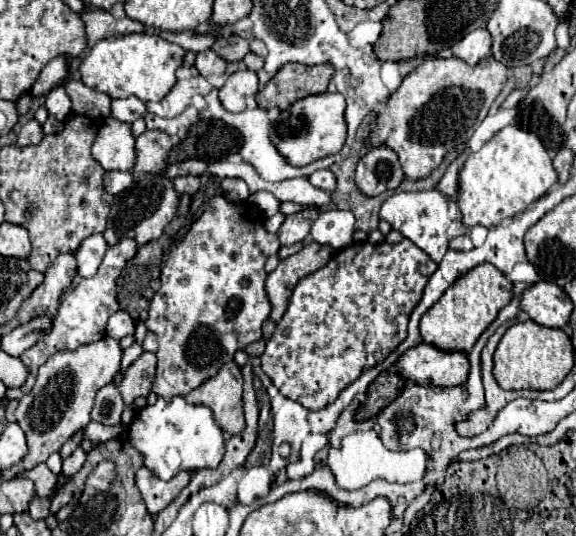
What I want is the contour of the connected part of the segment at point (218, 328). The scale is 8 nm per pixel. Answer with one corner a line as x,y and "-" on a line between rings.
212,197
206,211
200,215
200,219
190,227
190,231
186,233
186,237
178,243
178,247
174,247
168,257
166,257
166,263
162,267
162,275
160,275
160,281
162,281
162,287
160,291
154,295
152,303
150,303
150,311
148,311
148,319
144,321
146,329
150,329
152,333
156,333
158,337
158,369
156,369
156,379
154,379
154,387
152,391
158,395
158,397
164,397
166,401
170,401
172,397
184,397
186,393
190,393
192,389
196,389
198,385
202,385
202,381
214,377
218,373
218,369
226,363
226,361
232,361
234,359
234,353
238,349
244,349
246,345
258,341
262,337
262,323
264,319
270,317
270,301
268,301
268,295
264,291
264,281
266,281
266,271
264,271
264,263
266,259
276,253
280,249
280,241
278,241
278,235
272,235
266,231
264,227
264,213
258,211
256,207
248,205
248,203
230,203
226,197

